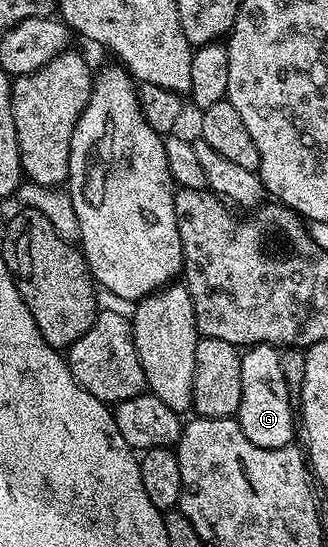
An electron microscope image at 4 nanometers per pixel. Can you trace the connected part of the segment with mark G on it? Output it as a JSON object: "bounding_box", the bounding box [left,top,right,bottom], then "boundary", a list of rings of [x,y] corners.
{"bounding_box":[235,343,295,449],"boundary":[[[266,343],[248,348],[241,356],[243,397],[239,401],[235,418],[247,441],[263,449],[279,449],[294,442],[295,403],[287,393],[287,381],[283,381],[283,369],[279,366],[280,356],[281,351],[278,348]]]}

